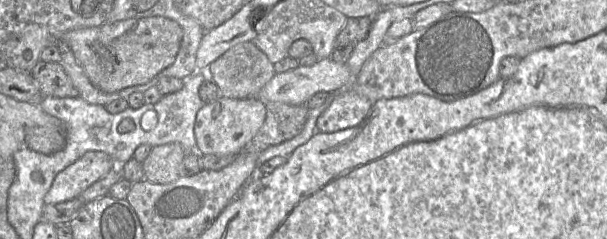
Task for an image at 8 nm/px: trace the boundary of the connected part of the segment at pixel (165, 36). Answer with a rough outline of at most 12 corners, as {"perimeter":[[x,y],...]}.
{"perimeter":[[160,16],[70,30],[90,82],[107,93],[175,62],[182,27]]}

